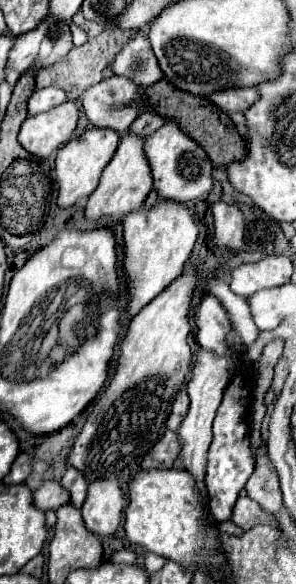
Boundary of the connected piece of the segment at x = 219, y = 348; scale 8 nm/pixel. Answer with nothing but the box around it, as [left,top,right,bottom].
[193,294,231,354]

